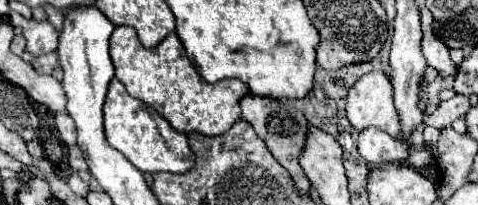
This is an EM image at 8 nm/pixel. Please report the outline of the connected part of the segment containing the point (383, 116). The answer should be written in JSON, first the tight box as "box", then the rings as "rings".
{"box":[347,72,401,138],"rings":[[[369,72],[349,88],[347,118],[357,130],[375,126],[393,138],[401,137],[401,124],[393,104],[393,86],[385,72]]]}

